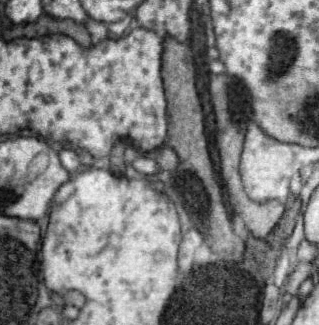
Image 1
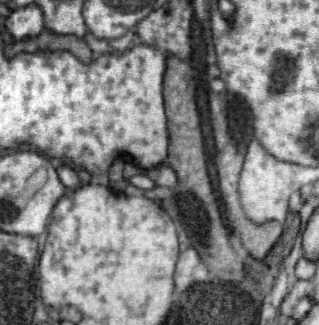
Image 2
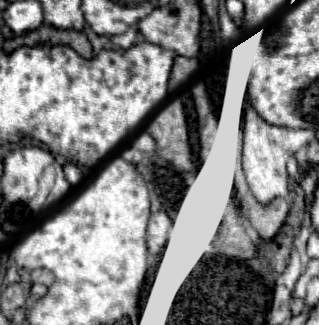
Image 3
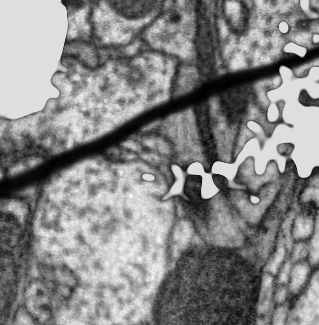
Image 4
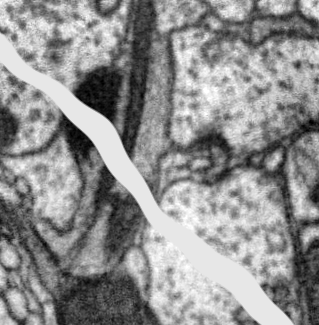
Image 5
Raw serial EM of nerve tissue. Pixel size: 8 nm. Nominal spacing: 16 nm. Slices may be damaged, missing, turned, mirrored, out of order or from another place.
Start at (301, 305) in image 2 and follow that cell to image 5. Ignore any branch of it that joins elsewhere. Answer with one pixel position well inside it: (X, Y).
(17, 302)

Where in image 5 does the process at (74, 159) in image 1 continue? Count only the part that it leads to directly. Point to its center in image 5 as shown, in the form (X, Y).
(275, 158)

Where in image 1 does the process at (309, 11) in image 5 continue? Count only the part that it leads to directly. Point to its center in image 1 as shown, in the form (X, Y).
(23, 8)

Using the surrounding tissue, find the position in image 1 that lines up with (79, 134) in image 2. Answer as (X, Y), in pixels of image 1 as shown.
(79, 118)

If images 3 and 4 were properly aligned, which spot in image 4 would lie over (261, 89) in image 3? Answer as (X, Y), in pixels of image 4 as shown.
(263, 86)

